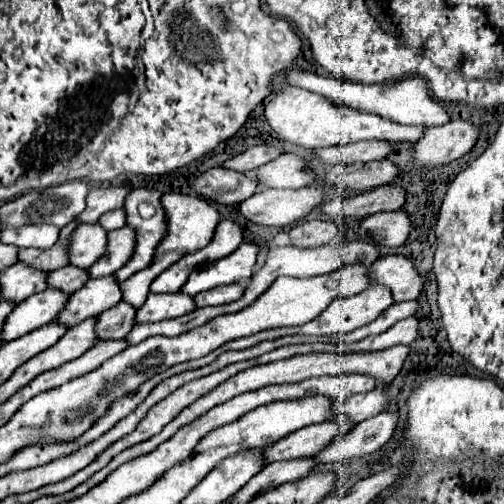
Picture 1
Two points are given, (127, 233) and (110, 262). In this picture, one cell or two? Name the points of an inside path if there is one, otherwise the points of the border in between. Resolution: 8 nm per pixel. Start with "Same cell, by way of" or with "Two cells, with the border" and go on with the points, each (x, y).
Same cell, by way of (125, 249)

